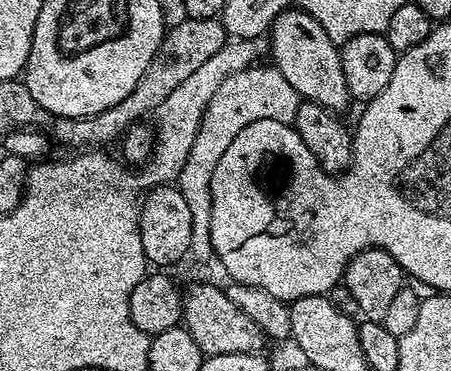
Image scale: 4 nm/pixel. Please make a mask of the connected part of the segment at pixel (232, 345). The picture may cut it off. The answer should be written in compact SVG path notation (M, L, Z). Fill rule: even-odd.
M197 282L190 290L184 291L181 299L183 325L189 335L199 344L202 355L226 354L227 352L257 352L267 342L266 336L259 327L252 323L248 316L243 316L231 300L227 300L224 289L209 282Z

